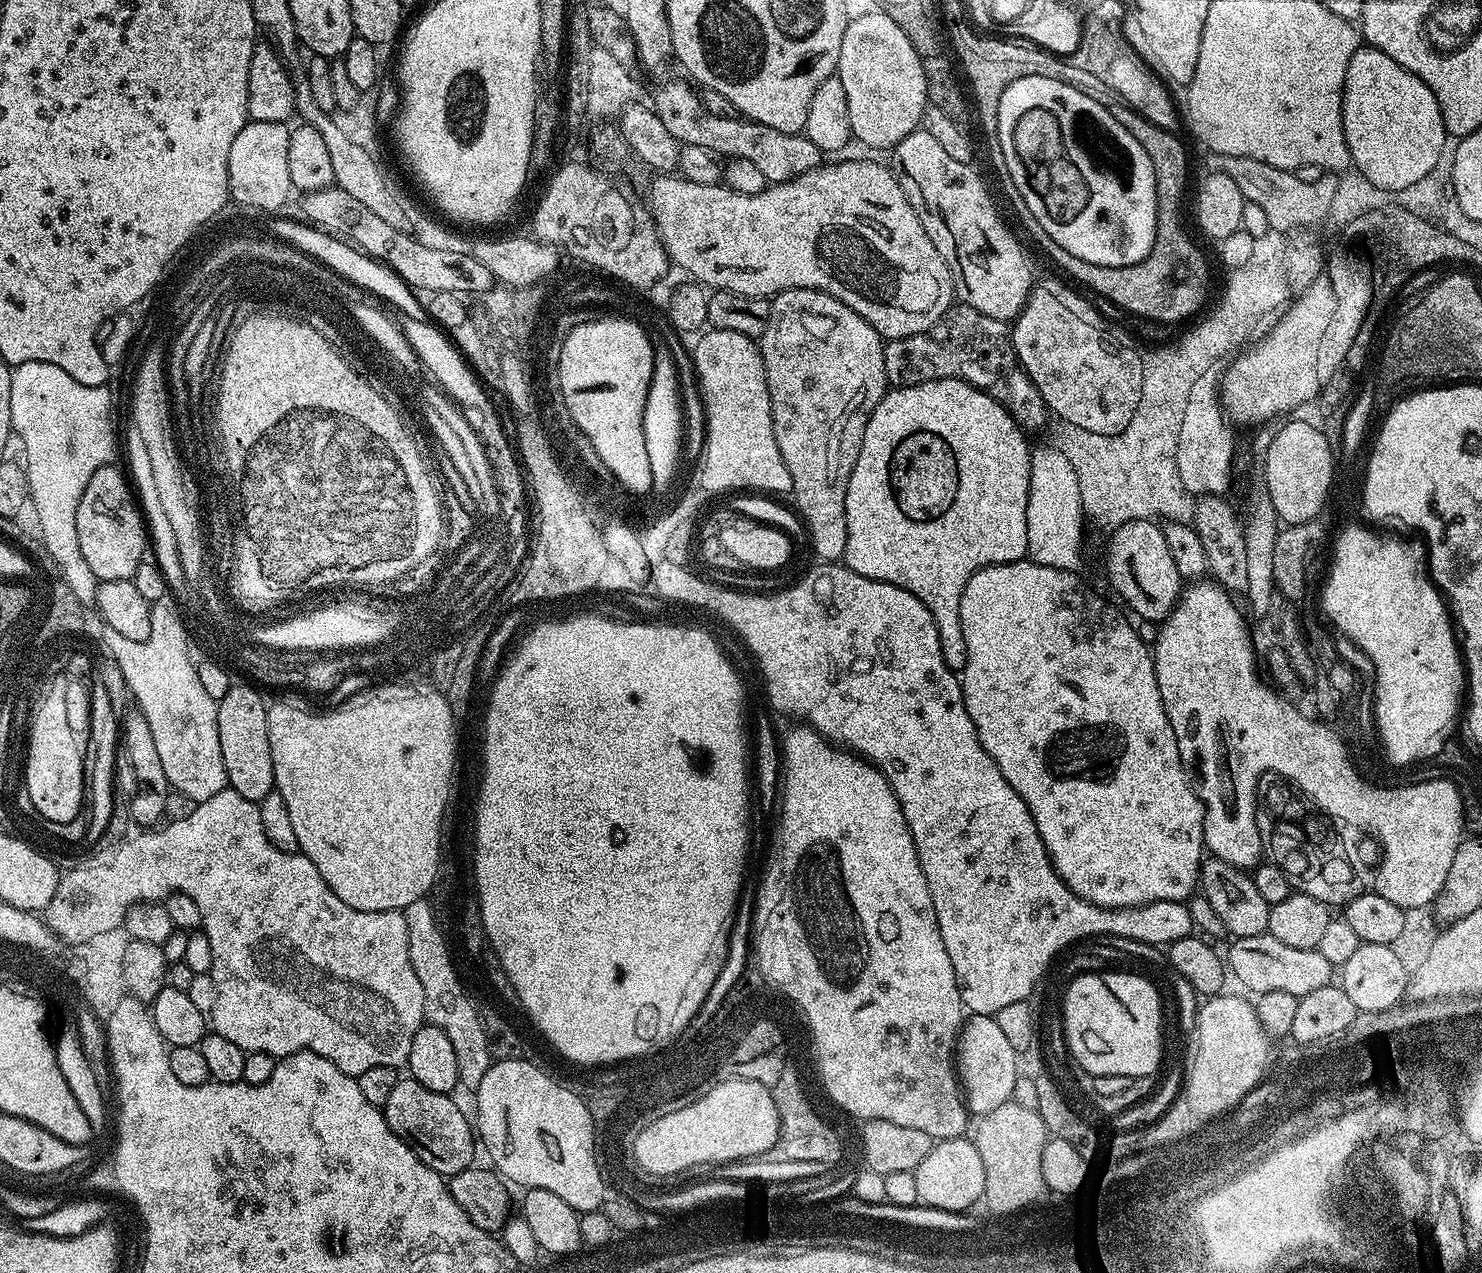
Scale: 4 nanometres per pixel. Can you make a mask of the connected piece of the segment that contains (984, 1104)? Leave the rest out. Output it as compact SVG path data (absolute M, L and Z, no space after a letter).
M972 1014L963 1021L960 1035L956 1038L954 1063L964 1102L973 1117L990 1114L990 1110L998 1110L998 1106L1012 1099L1014 1082L1018 1075L1016 1060L1018 1053L1002 1034L995 1016Z

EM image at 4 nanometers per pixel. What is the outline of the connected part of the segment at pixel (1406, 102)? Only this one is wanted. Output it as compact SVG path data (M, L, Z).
M1361 46L1354 58L1350 58L1350 66L1346 68L1342 94L1342 130L1344 141L1350 150L1351 167L1367 178L1374 187L1389 194L1406 190L1406 186L1414 186L1414 182L1433 172L1445 155L1444 143L1449 143L1450 140L1444 129L1438 98L1434 98L1434 90L1430 90L1430 86L1426 86L1422 78L1398 66L1398 62L1390 58L1390 54L1382 54L1382 50L1371 46Z

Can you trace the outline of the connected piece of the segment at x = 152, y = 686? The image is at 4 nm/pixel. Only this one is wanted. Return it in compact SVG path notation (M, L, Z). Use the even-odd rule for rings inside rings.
M167 603L152 605L150 614L150 634L139 644L116 642L106 650L107 655L116 660L121 667L128 691L133 701L137 700L138 710L146 718L150 726L150 734L154 734L154 743L158 749L158 759L162 761L162 770L166 770L169 785L175 791L186 794L186 798L194 801L214 798L214 794L228 787L226 766L222 766L222 746L218 742L218 718L216 706L218 701L206 694L202 682L196 673L197 661L188 657L188 640L190 632L182 619L181 613L167 608Z

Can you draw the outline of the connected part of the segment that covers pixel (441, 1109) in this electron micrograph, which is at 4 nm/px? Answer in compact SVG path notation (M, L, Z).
M400 1078L382 1109L390 1130L398 1134L398 1138L402 1138L402 1142L406 1142L406 1146L410 1146L430 1170L445 1178L473 1167L476 1148L478 1152L473 1121L469 1113L467 1116L452 1099L447 1092L426 1090L422 1082Z

